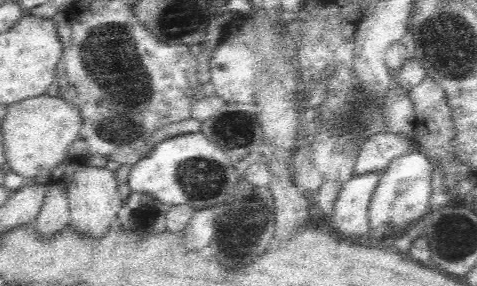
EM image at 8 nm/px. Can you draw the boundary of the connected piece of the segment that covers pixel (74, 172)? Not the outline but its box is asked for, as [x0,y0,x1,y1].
[67,167,124,238]

